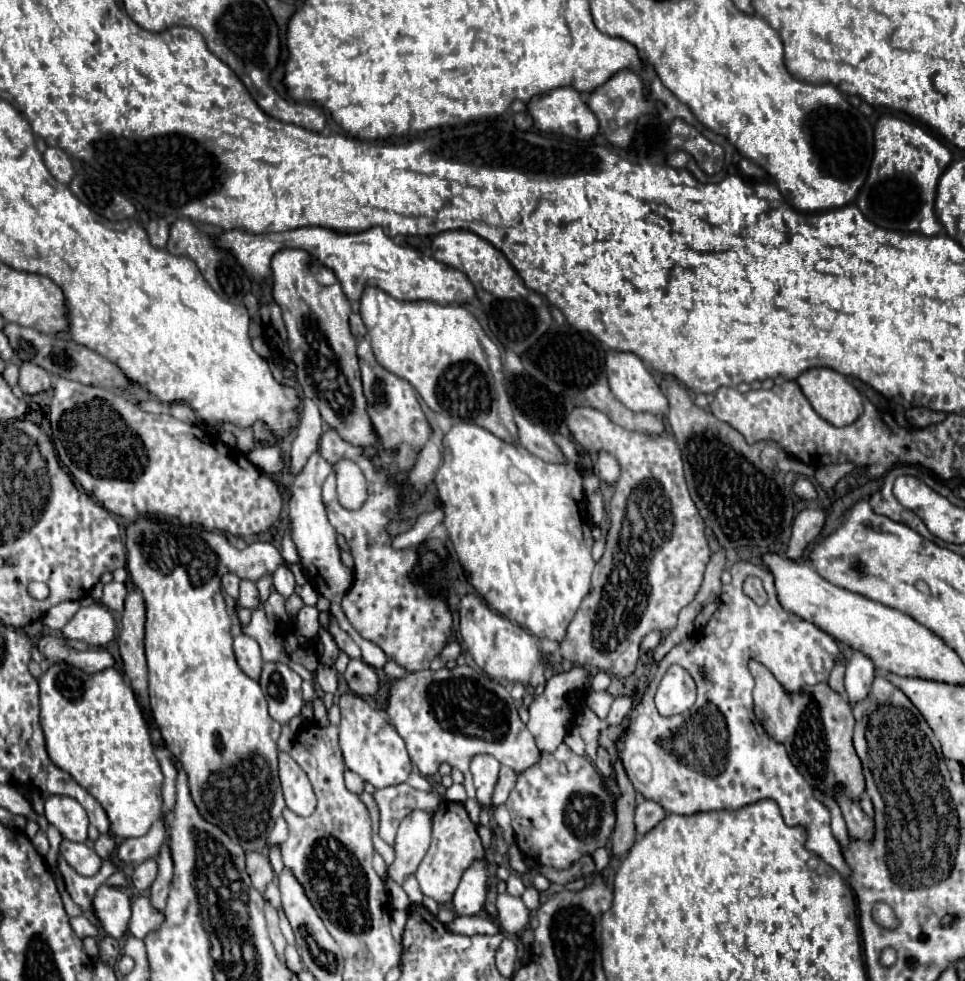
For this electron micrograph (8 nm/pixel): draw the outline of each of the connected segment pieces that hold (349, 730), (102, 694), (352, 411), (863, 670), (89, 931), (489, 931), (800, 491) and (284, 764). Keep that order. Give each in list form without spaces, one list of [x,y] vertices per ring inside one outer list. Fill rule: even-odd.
[[[344,693],[340,697],[340,749],[344,763],[350,771],[360,775],[364,781],[372,783],[376,789],[392,787],[404,783],[412,771],[412,761],[406,751],[404,739],[386,721],[380,709],[372,709],[362,697],[354,693]]]
[[[54,663],[38,679],[40,685],[40,725],[46,737],[48,757],[62,771],[68,771],[106,811],[112,833],[116,837],[142,837],[150,825],[160,817],[162,807],[162,781],[160,763],[154,755],[152,739],[142,717],[142,711],[134,699],[130,685],[124,683],[116,669],[106,669],[94,675],[80,671],[66,663]]]
[[[282,249],[274,253],[270,261],[272,269],[272,297],[274,303],[282,309],[282,317],[288,329],[288,347],[290,347],[290,359],[296,363],[296,377],[306,397],[310,397],[318,409],[322,419],[334,427],[342,439],[360,445],[366,449],[366,455],[376,455],[376,435],[372,431],[372,423],[366,413],[366,399],[362,393],[362,381],[360,381],[360,369],[358,369],[358,355],[356,355],[356,339],[350,333],[348,315],[350,315],[350,303],[334,275],[328,267],[318,265],[308,251],[302,249]]]
[[[854,653],[852,659],[846,663],[846,679],[844,679],[850,705],[866,699],[872,681],[874,681],[874,663],[862,653]]]
[[[84,917],[71,918],[70,925],[76,935],[81,939],[86,937],[93,937],[96,939],[98,936],[98,929]],[[86,925],[90,925],[90,927],[86,927]]]
[[[472,915],[472,917],[456,917],[452,923],[446,925],[450,931],[460,933],[460,935],[496,935],[500,929],[496,923],[482,915]]]
[[[802,477],[794,483],[794,493],[796,493],[798,497],[802,497],[802,499],[816,499],[816,489],[814,489],[814,485],[812,485],[808,479],[802,479]]]
[[[278,753],[278,761],[280,761],[278,775],[280,775],[286,807],[302,817],[312,815],[316,807],[316,797],[308,775],[288,753]]]

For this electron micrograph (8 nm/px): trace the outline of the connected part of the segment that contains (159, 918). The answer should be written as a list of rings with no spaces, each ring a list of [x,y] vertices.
[[[138,897],[132,901],[132,917],[130,917],[130,925],[128,931],[130,935],[144,939],[150,931],[158,929],[164,921],[164,915],[158,913],[148,897]]]

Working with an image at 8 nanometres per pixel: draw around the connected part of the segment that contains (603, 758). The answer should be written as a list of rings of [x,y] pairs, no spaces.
[[[598,747],[598,757],[596,757],[596,767],[598,767],[598,771],[604,775],[604,777],[610,777],[610,757],[608,757],[608,753],[606,753],[606,749],[604,747]]]

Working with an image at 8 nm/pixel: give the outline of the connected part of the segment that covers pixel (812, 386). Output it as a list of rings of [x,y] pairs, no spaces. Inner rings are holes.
[[[828,367],[804,371],[796,383],[814,411],[836,427],[854,423],[862,415],[862,397],[844,375]]]

